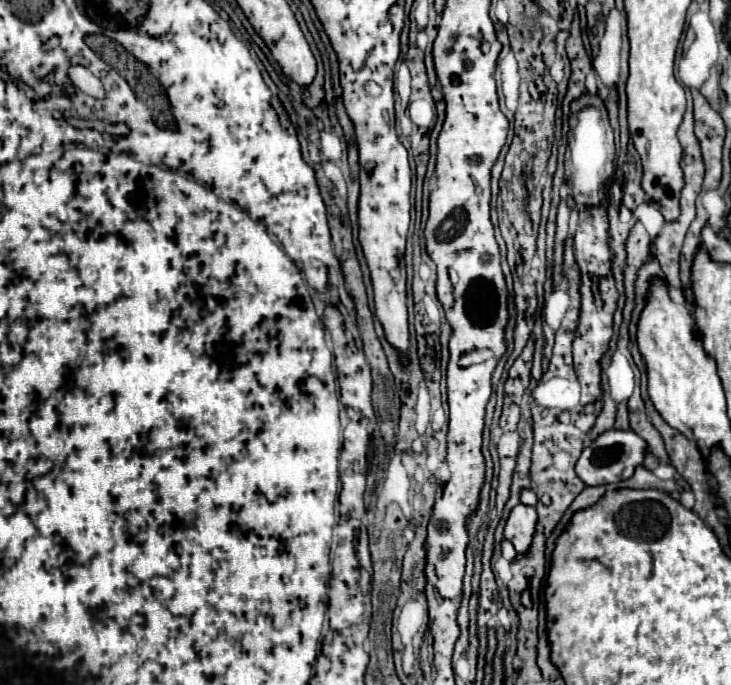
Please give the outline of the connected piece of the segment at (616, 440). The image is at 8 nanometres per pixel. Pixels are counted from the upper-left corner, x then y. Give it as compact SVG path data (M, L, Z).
M609 429L603 435L599 435L593 445L585 447L579 461L577 461L577 475L587 487L597 487L597 485L609 485L609 483L619 483L625 481L635 473L639 465L643 465L643 459L647 455L647 441L641 439L633 431L617 431Z

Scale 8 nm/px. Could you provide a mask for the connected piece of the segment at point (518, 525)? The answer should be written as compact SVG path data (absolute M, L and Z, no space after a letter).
M517 505L505 525L505 539L513 543L517 553L527 555L533 535L535 535L535 525L537 525L537 511L535 507L527 505Z

